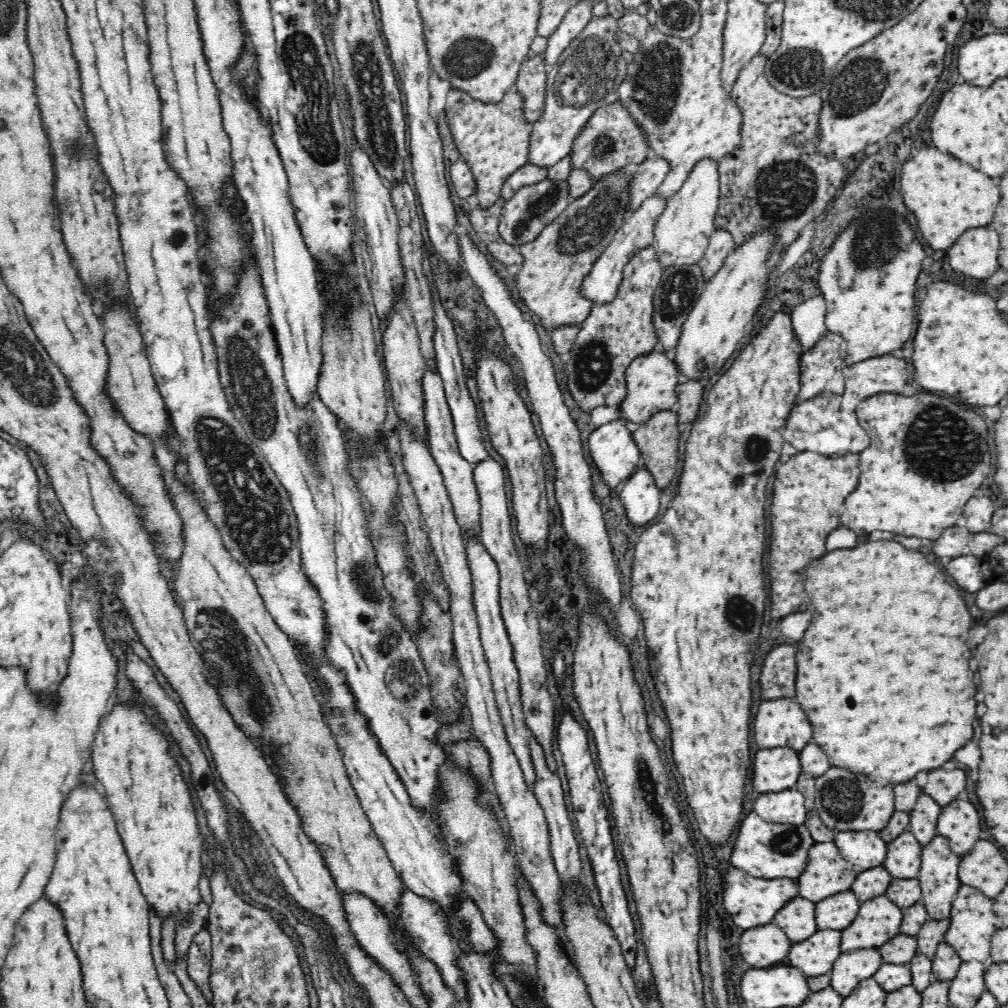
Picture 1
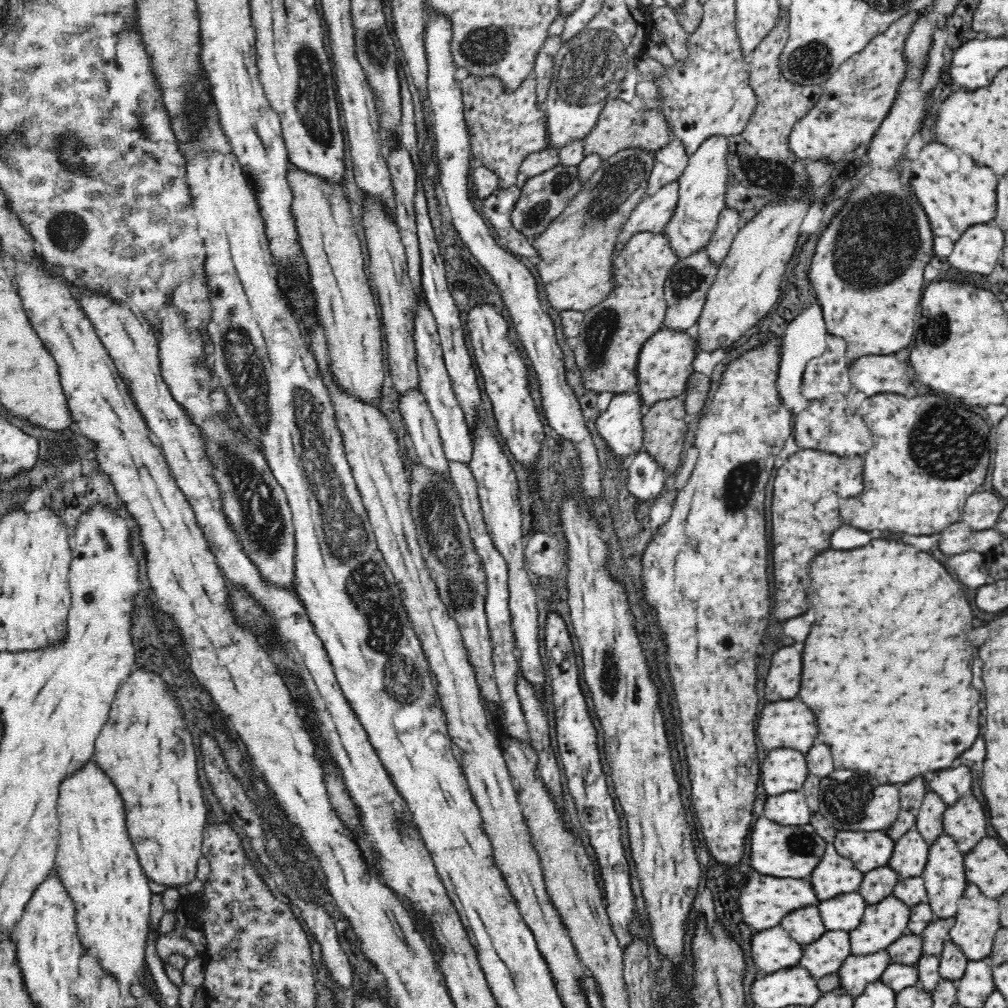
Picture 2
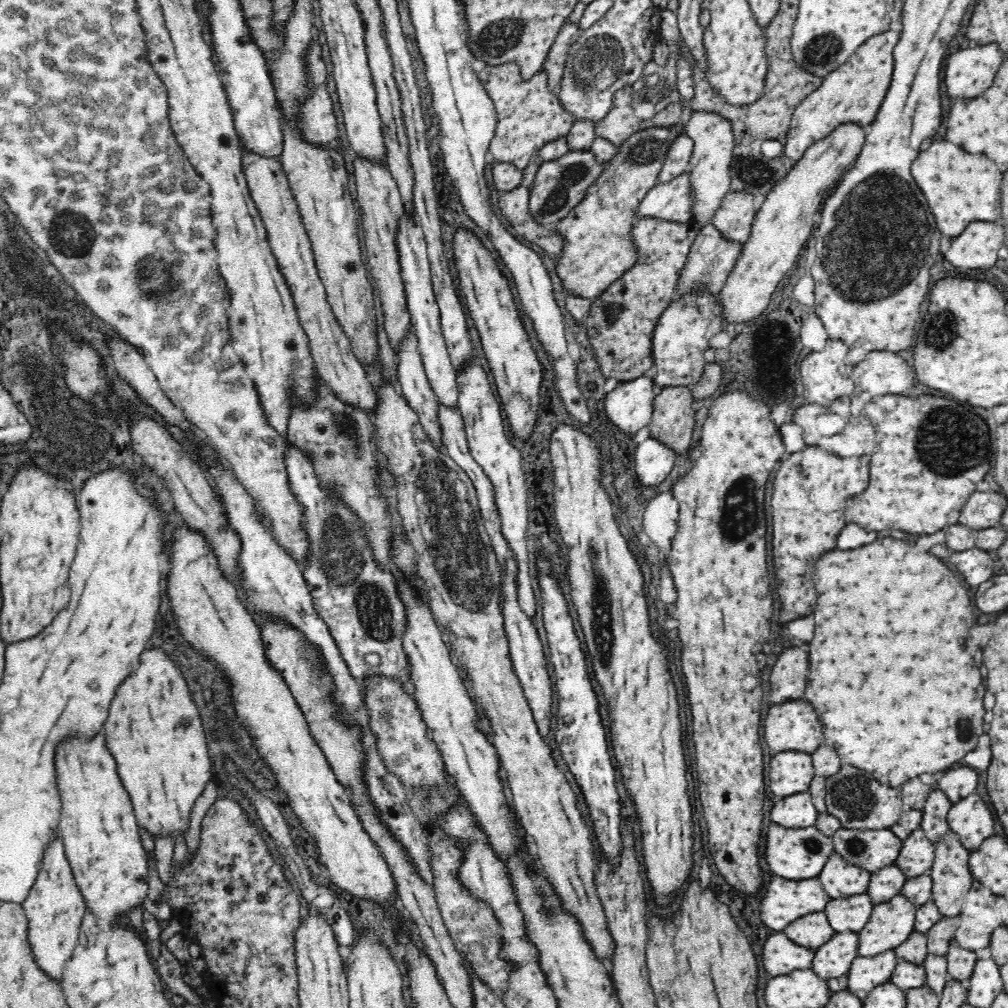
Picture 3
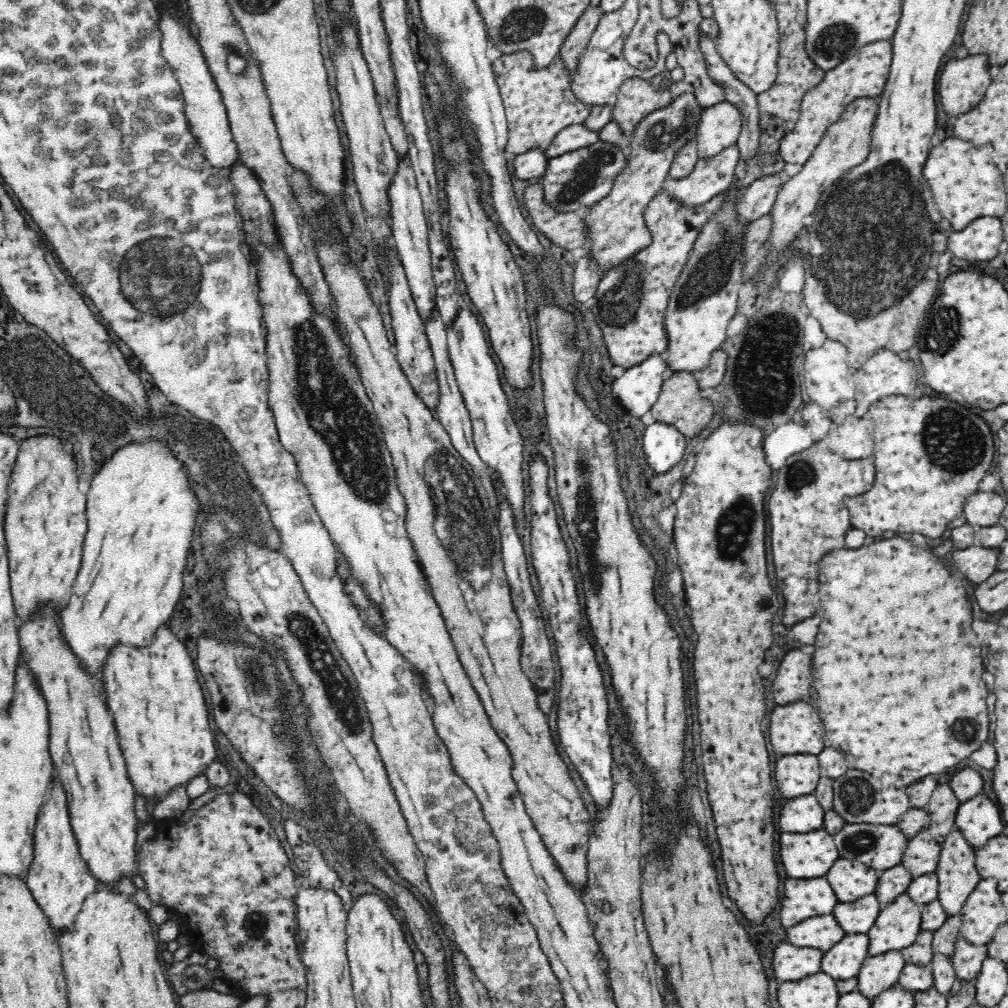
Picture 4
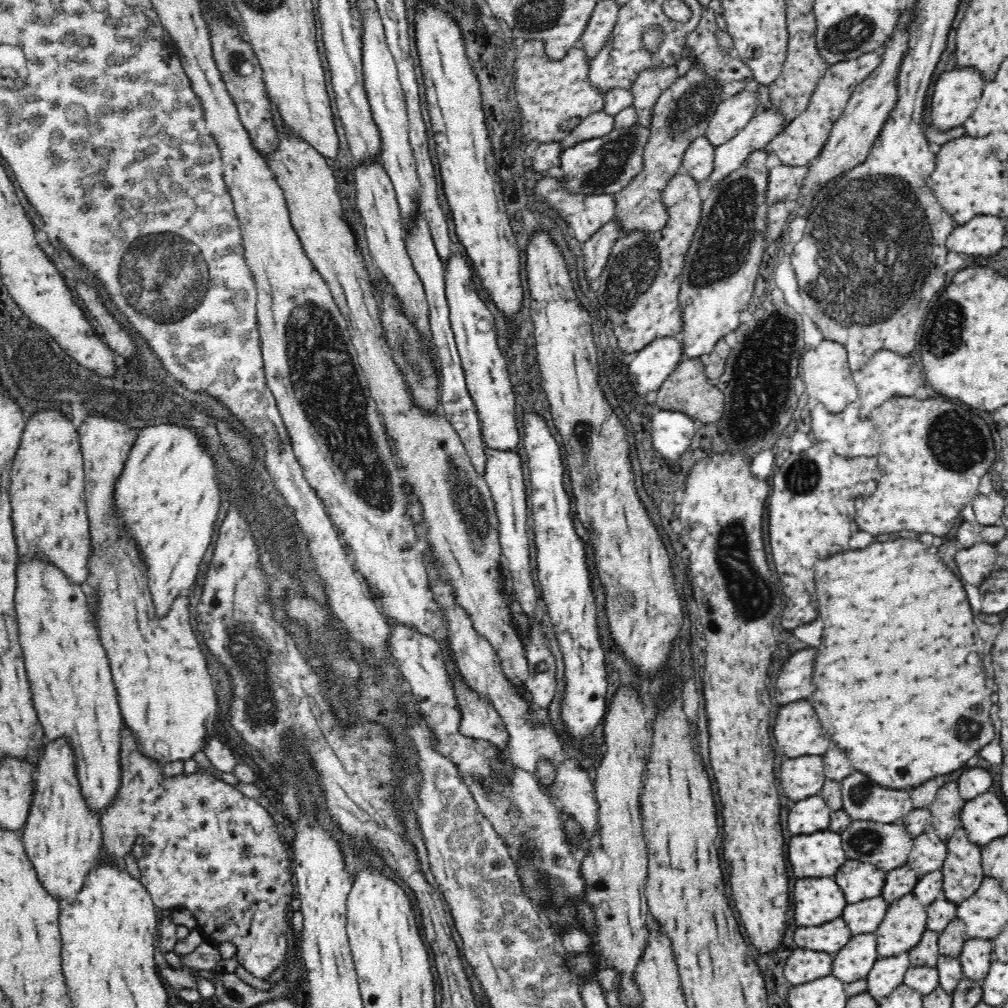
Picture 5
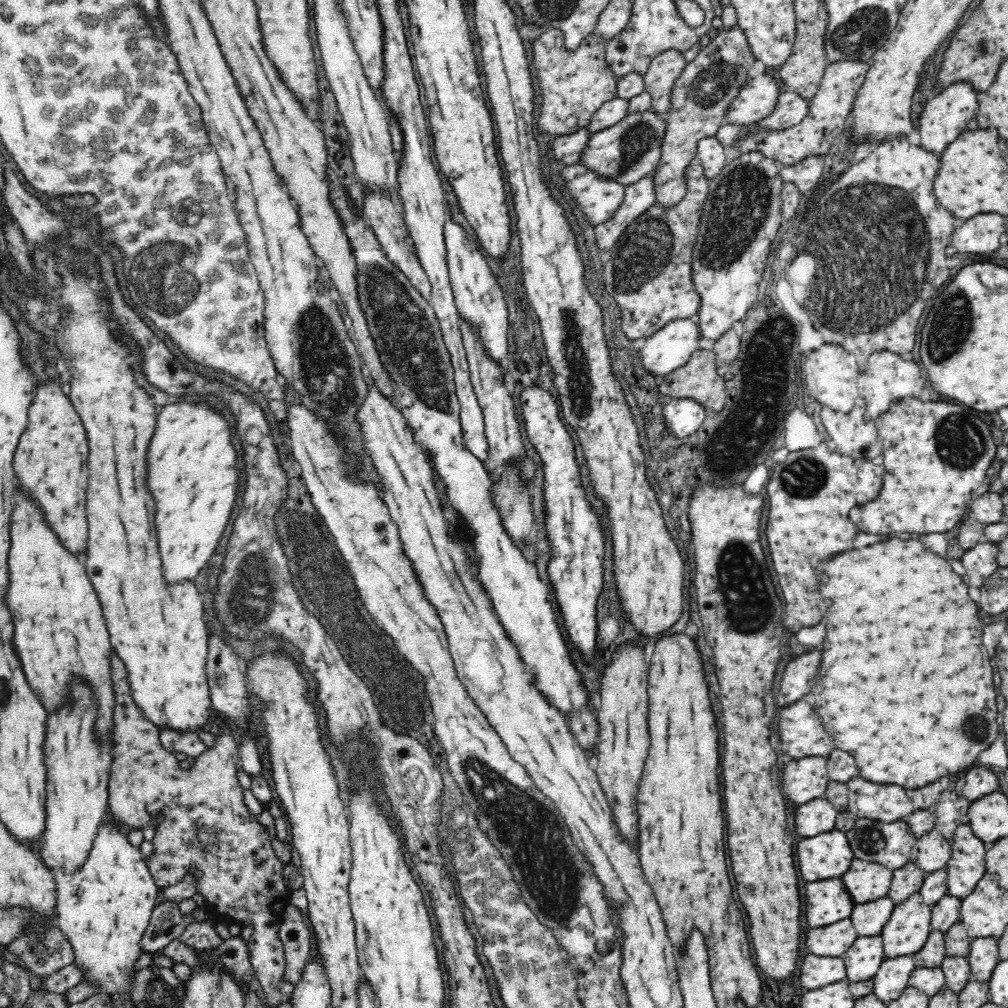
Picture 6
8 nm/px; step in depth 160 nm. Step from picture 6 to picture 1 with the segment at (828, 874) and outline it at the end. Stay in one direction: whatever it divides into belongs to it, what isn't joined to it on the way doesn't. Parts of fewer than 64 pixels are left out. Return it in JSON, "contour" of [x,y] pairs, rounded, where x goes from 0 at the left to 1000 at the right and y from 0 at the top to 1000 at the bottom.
{"contour":[[[748,804],[739,808],[733,819],[733,827],[724,846],[724,857],[728,861],[740,864],[750,871],[759,872],[790,872],[796,867],[802,855],[802,843],[809,835],[800,819],[789,819],[786,816],[762,816]]]}

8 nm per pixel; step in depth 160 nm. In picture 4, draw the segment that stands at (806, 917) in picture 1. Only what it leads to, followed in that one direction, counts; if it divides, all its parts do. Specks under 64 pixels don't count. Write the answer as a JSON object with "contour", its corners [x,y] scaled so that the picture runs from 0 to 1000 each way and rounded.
{"contour":[[[817,907],[817,909],[796,913],[786,921],[782,920],[780,933],[791,939],[819,943],[829,935],[833,935],[838,927],[825,907]]]}

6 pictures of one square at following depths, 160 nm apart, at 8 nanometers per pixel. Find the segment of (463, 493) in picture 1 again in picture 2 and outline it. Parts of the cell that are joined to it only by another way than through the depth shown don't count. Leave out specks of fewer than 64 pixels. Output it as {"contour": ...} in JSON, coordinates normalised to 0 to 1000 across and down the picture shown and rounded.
{"contour":[[[424,301],[414,303],[411,325],[410,335],[414,353],[414,366],[416,367],[416,387],[425,400],[429,415],[433,418],[440,452],[442,452],[444,460],[460,459],[460,461],[464,461],[469,451],[468,436],[466,436],[466,430],[464,430],[464,422],[460,418],[458,404],[454,402],[452,392],[448,388],[448,380],[444,368],[442,368],[440,356],[438,356],[438,344],[433,318],[431,318],[431,313],[429,313]]]}

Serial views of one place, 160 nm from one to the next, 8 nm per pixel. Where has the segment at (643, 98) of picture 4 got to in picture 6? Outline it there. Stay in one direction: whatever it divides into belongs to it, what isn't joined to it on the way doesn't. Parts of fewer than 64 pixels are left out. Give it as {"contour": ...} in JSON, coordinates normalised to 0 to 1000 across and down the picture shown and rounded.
{"contour":[[[669,49],[660,50],[646,60],[637,74],[639,90],[645,94],[645,110],[657,114],[665,107],[665,89],[680,65],[678,53]]]}

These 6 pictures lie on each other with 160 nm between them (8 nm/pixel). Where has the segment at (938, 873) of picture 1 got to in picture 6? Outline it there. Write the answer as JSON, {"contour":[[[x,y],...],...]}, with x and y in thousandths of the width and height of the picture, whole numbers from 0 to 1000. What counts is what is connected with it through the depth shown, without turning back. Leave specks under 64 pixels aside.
{"contour":[[[960,817],[950,819],[943,831],[944,851],[939,855],[939,887],[955,892],[964,887],[970,873],[978,867],[976,837],[964,827]]]}

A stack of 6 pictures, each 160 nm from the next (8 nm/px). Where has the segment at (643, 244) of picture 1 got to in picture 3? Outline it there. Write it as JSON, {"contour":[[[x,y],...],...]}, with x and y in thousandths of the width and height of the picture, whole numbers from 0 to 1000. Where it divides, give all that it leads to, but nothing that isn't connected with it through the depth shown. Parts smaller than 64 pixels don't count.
{"contour":[[[683,171],[674,173],[665,181],[652,183],[635,200],[631,218],[651,216],[654,220],[684,221],[688,206],[684,185]]]}

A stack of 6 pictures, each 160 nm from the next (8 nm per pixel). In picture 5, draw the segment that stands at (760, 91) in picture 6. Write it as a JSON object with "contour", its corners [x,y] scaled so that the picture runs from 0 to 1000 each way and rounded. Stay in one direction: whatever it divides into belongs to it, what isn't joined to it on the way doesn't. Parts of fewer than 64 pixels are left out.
{"contour":[[[733,90],[719,96],[705,114],[698,137],[708,147],[728,137],[752,112],[752,94]]]}

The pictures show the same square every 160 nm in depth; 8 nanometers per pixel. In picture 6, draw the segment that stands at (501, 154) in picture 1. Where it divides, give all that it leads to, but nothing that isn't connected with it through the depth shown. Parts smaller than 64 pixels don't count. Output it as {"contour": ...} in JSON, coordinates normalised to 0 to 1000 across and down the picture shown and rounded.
{"contour":[[[554,29],[538,30],[536,36],[528,41],[528,68],[532,79],[534,79],[534,87],[536,87],[536,113],[534,113],[534,130],[552,136],[558,134],[566,134],[579,128],[583,125],[587,113],[591,111],[600,101],[611,97],[611,83],[612,79],[605,65],[601,63],[601,43],[603,40],[597,39],[591,32],[587,32],[583,37],[577,41],[577,44],[564,51],[560,47],[558,40],[558,31]]]}

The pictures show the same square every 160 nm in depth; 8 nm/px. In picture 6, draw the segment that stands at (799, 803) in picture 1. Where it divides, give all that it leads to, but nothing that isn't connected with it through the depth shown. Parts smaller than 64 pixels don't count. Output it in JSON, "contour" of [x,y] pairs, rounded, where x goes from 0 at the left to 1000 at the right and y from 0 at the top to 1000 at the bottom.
{"contour":[[[817,791],[807,792],[790,804],[790,823],[794,829],[810,829],[828,821],[832,805]]]}

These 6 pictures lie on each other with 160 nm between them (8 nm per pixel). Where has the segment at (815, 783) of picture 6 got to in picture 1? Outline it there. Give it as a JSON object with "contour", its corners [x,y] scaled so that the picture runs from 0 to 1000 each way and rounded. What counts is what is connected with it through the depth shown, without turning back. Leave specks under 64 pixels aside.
{"contour":[[[784,742],[752,744],[746,760],[746,780],[754,787],[788,783],[796,764],[792,748]]]}

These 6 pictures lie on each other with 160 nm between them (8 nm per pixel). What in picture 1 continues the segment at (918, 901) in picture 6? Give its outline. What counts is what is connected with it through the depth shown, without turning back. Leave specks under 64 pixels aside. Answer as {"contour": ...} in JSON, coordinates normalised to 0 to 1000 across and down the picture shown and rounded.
{"contour":[[[878,887],[855,895],[847,915],[834,923],[833,942],[870,941],[893,926],[894,917],[894,901]]]}

